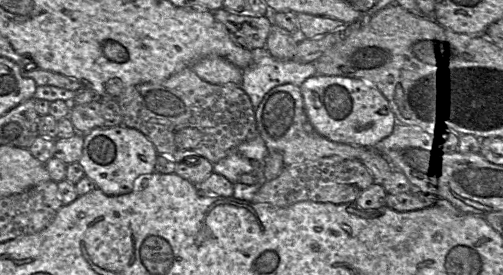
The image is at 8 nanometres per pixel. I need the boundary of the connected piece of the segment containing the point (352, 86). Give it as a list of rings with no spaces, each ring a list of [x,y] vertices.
[[[314,75],[299,88],[309,122],[320,135],[333,142],[375,148],[394,129],[396,117],[388,100],[365,81],[344,76]]]

